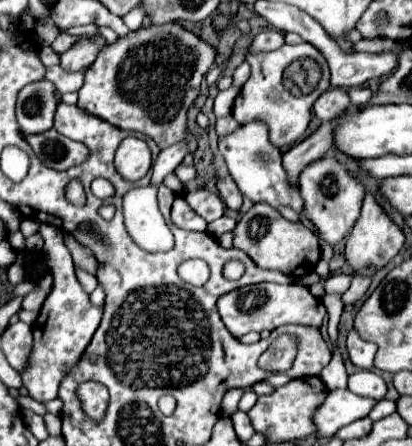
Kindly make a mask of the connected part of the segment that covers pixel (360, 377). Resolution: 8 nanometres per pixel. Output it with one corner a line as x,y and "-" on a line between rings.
357,371
349,375
349,391
353,391
355,395
363,395
363,397
371,397
379,401
385,397
387,385
381,379
381,375
373,371

